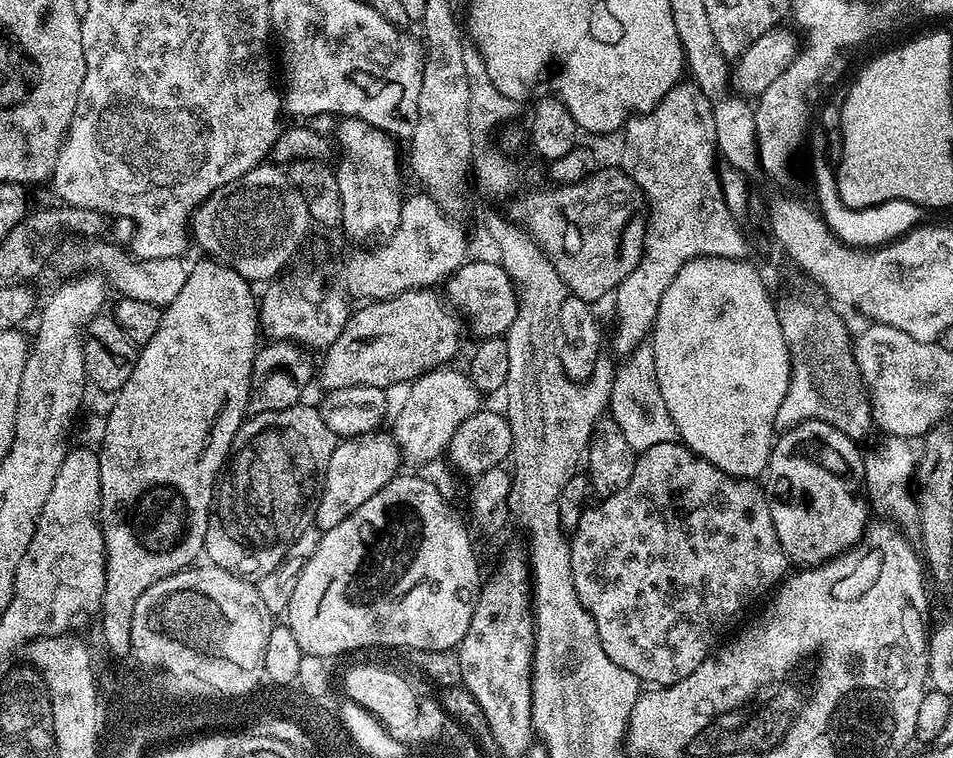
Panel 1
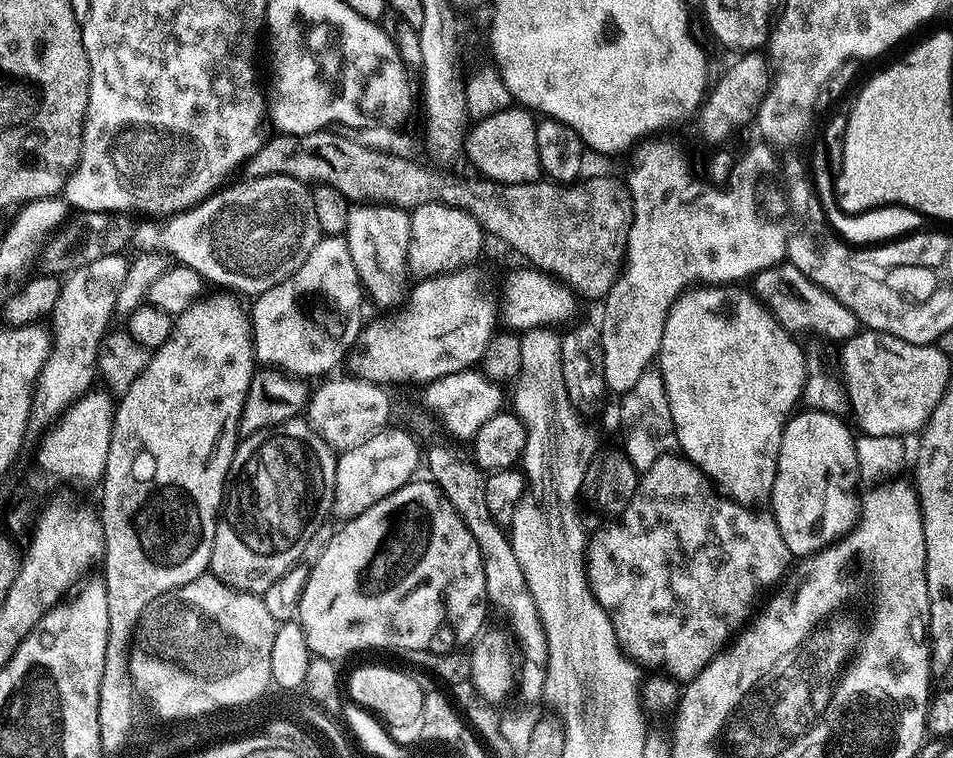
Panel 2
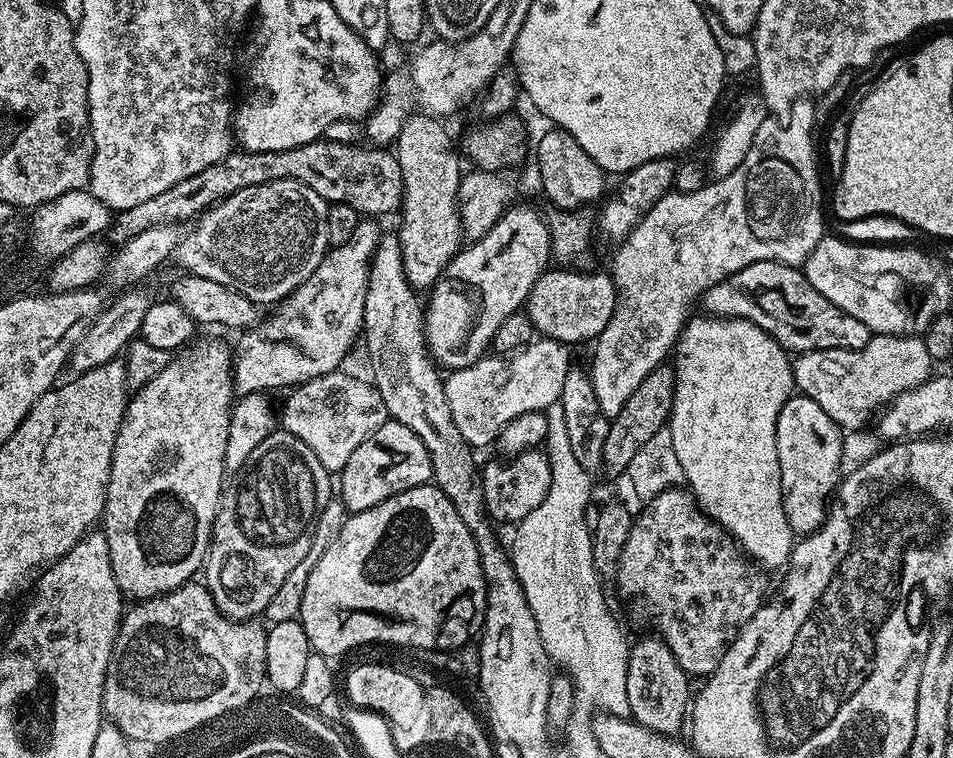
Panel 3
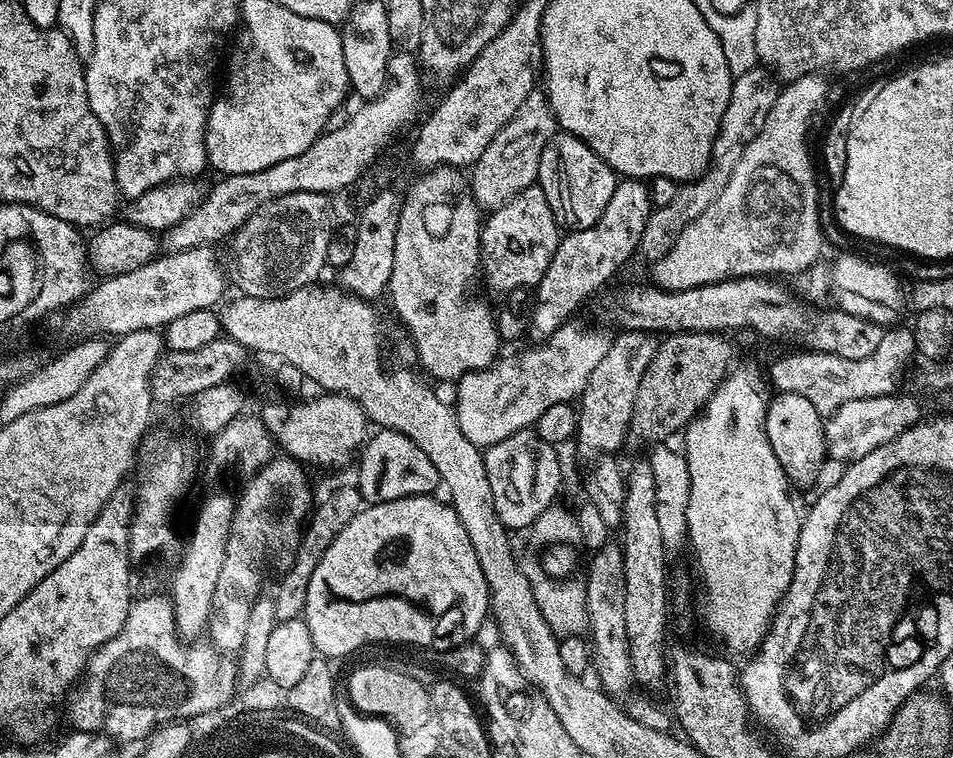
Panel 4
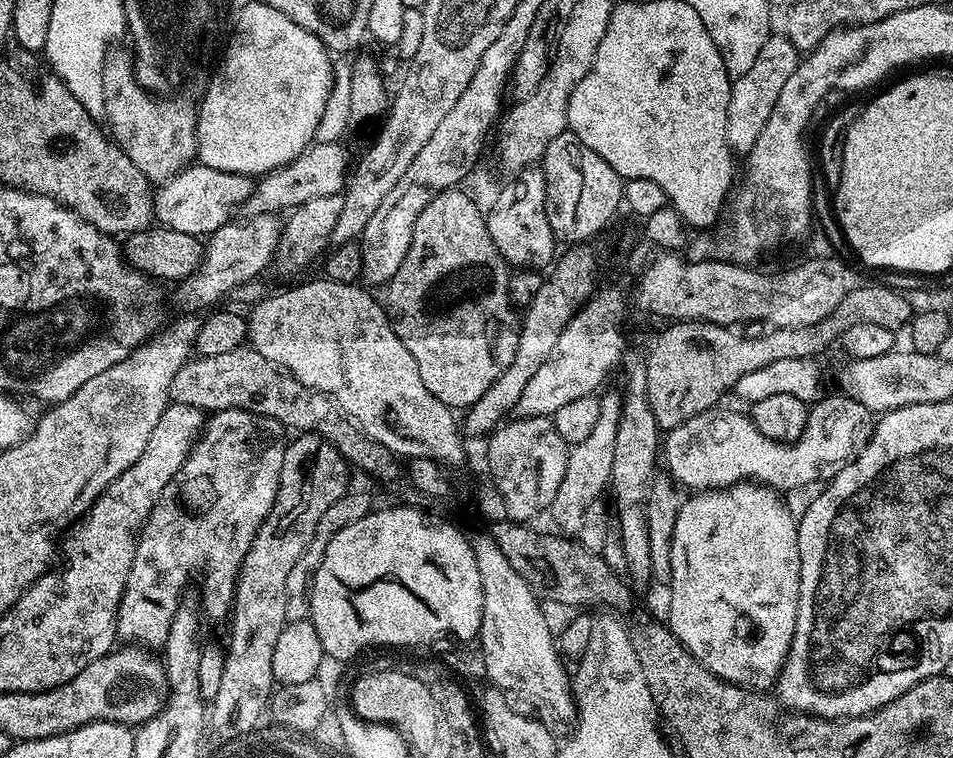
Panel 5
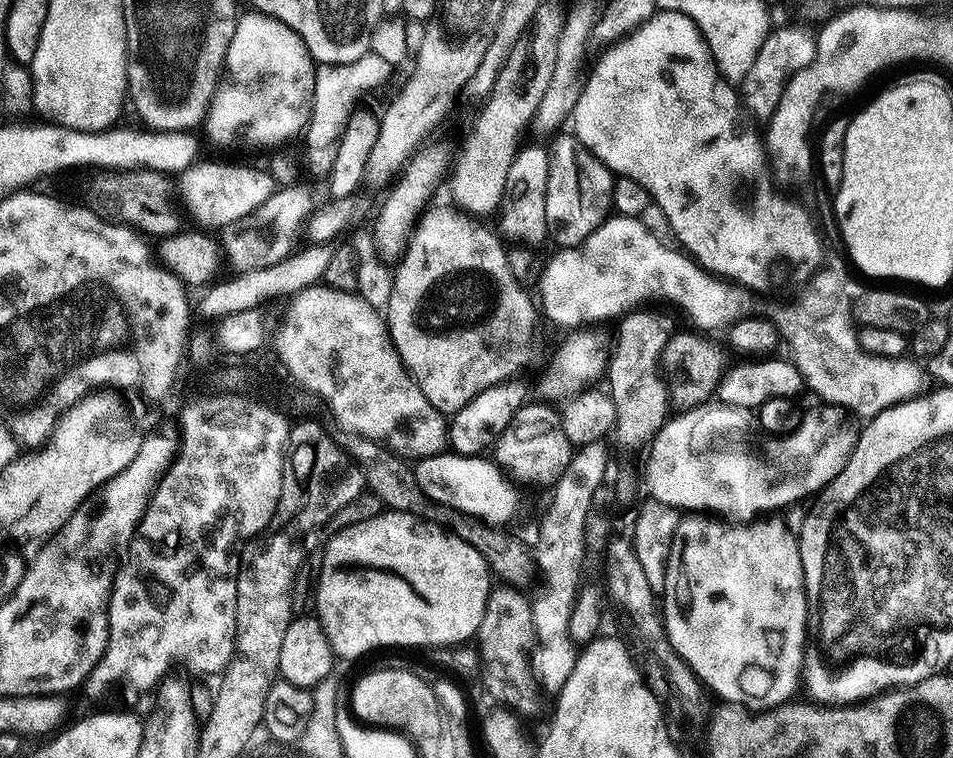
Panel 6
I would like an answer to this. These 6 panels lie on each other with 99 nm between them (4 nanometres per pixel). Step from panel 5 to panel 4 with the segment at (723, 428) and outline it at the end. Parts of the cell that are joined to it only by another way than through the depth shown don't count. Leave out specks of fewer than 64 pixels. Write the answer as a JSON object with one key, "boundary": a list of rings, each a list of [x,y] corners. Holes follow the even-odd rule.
{"boundary":[[[875,396],[874,398],[858,398],[854,402],[846,402],[838,406],[824,422],[824,450],[829,457],[845,462],[861,460],[870,454],[870,450],[878,450],[878,446],[886,446],[898,434],[919,424],[922,419],[920,404],[912,396]]]}

